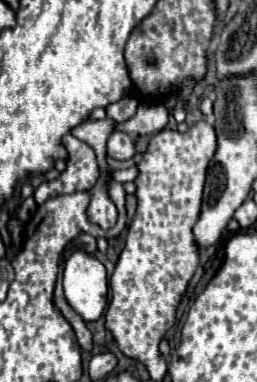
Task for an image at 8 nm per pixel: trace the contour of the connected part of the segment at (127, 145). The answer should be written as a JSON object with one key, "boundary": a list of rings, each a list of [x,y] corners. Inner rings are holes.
{"boundary":[[[115,131],[107,141],[107,155],[113,157],[113,159],[131,159],[131,157],[135,157],[133,139],[123,131]]]}

